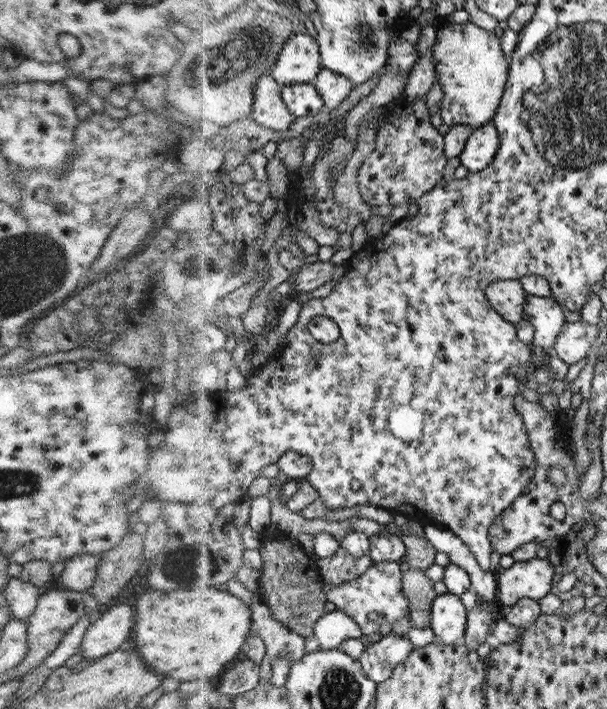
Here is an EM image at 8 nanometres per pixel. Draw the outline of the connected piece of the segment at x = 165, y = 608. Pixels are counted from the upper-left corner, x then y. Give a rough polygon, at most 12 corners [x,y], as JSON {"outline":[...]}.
{"outline":[[146,590],[134,642],[164,676],[216,678],[253,634],[229,590]]}

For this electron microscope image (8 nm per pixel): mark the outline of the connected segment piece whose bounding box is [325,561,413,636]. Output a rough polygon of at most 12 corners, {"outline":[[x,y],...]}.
{"outline":[[401,561],[375,562],[364,575],[326,584],[337,609],[369,636],[412,618]]}

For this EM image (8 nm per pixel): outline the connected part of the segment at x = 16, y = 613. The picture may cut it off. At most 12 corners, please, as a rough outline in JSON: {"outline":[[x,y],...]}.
{"outline":[[11,577],[5,597],[12,617],[27,622],[41,588]]}

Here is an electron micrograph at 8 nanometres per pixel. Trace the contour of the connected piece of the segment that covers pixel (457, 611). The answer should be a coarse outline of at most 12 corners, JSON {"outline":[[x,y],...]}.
{"outline":[[460,596],[434,601],[432,627],[442,643],[464,638],[468,610]]}

